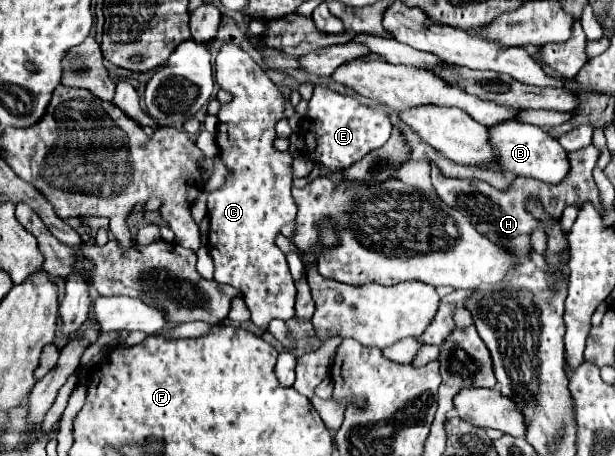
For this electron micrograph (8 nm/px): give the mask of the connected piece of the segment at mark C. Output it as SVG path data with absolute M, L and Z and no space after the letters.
M223 45L217 61L215 61L215 77L221 89L231 93L231 101L223 103L217 119L217 147L221 151L223 163L229 167L227 181L221 189L209 193L207 199L207 213L209 213L209 253L215 263L215 281L233 285L241 289L245 297L245 305L251 311L251 321L257 327L267 329L267 323L271 319L283 319L289 321L293 317L293 305L295 305L295 283L289 273L289 265L285 259L285 253L275 245L277 235L281 233L281 227L291 223L297 213L295 199L291 197L291 153L281 153L275 149L275 125L285 117L285 103L287 99L279 91L279 87L267 77L267 73L241 49L235 45Z

